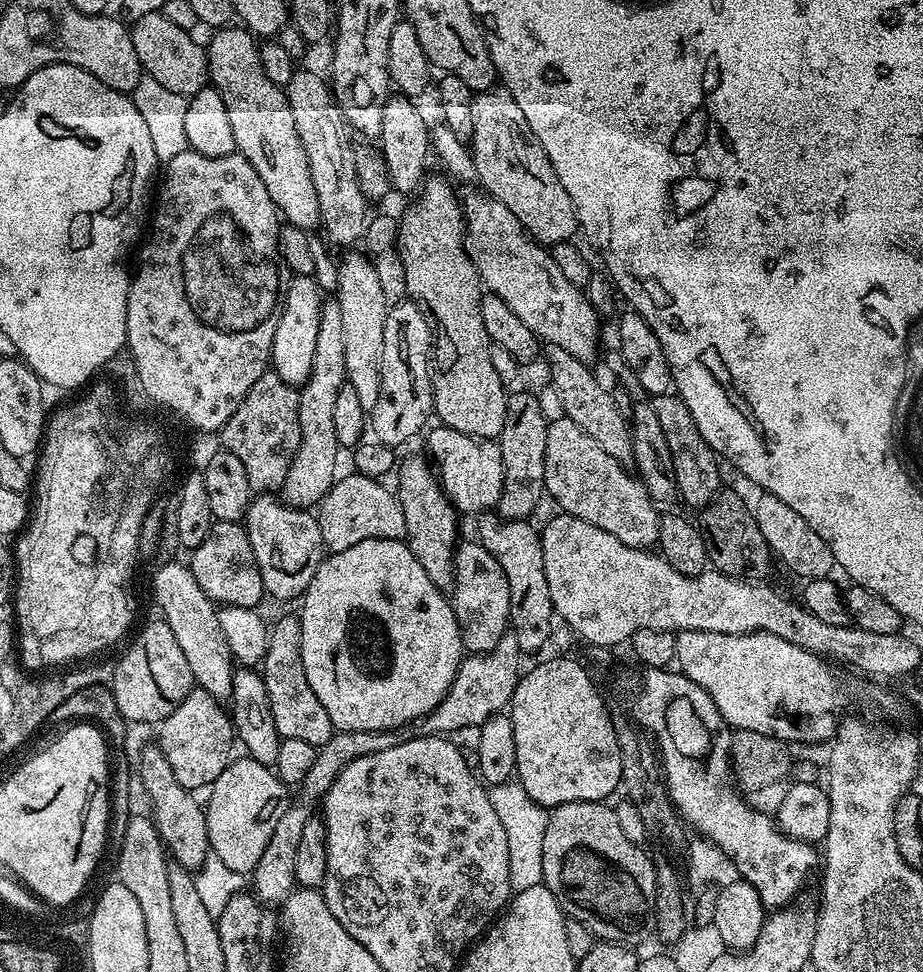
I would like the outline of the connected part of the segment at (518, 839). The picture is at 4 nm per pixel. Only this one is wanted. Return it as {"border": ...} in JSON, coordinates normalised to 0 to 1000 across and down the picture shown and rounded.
{"border":[[[562,805],[535,807],[529,811],[531,829],[535,829],[535,837],[540,837],[540,846],[544,846],[544,854],[548,854],[548,870],[553,874],[553,907],[556,919],[570,916],[574,912],[588,906],[587,866],[590,861],[595,832],[589,831]]]}

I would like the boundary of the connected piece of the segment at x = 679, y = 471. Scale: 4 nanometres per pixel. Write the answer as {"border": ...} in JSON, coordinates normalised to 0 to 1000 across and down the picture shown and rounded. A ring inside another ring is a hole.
{"border":[[[722,402],[715,407],[706,408],[709,426],[713,426],[713,434],[722,445],[722,455],[726,459],[726,471],[730,475],[730,492],[732,506],[751,525],[764,523],[781,505],[780,477],[776,464],[761,451],[756,438],[752,438],[752,430],[748,422],[743,422],[743,414],[739,409]]]}

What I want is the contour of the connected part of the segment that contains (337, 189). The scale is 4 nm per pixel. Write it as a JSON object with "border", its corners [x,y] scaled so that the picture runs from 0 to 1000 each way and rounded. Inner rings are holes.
{"border":[[[323,72],[314,80],[310,94],[314,114],[319,117],[319,130],[323,130],[323,142],[327,142],[327,152],[332,154],[332,165],[336,167],[336,183],[340,183],[340,195],[345,199],[350,242],[372,257],[380,256],[389,252],[386,251],[389,247],[391,250],[395,246],[401,225],[400,207],[392,200],[392,191],[388,191],[387,153],[381,152],[382,137],[371,113],[364,108],[364,101],[352,79],[350,82],[342,74]]]}

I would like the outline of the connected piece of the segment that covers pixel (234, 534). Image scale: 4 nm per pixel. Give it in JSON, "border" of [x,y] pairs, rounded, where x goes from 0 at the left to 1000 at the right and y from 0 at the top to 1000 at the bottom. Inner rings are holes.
{"border":[[[236,535],[231,538],[228,549],[219,562],[207,565],[206,583],[212,601],[238,623],[277,626],[288,610],[280,578],[275,574],[275,562],[271,562],[268,542],[255,535]]]}

